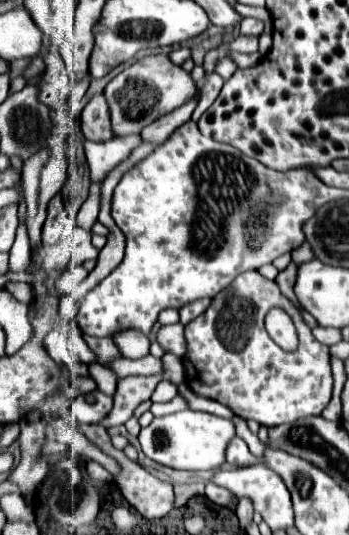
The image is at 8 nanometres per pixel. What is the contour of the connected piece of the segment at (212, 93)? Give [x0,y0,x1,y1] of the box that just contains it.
[193,73,223,121]

